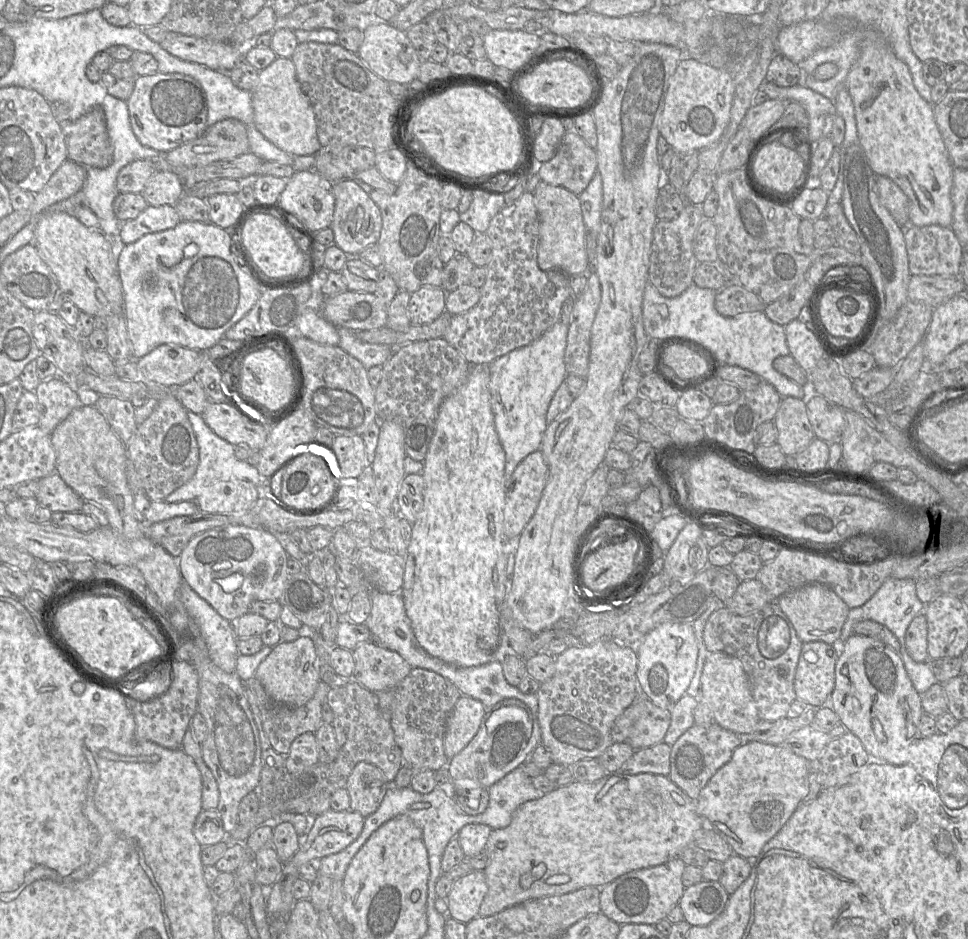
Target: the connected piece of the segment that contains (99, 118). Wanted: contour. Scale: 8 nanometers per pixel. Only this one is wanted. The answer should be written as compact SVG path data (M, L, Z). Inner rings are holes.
M101 106L75 121L61 125L68 160L85 168L107 168L113 162L113 147L110 143L105 112Z

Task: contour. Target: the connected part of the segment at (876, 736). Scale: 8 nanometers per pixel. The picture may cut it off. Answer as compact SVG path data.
M852 634L839 646L835 685L829 703L842 724L862 742L871 761L904 765L923 715L921 695L909 678L901 655L877 638Z

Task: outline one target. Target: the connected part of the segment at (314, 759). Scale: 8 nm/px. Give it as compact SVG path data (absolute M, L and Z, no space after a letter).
M306 732L296 737L286 756L287 772L290 774L300 773L305 768L317 763L320 762L315 733Z

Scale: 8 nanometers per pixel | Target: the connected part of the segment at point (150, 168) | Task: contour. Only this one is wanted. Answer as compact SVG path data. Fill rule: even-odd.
M136 160L123 167L116 179L116 189L122 193L141 193L148 179L158 170L156 160Z

